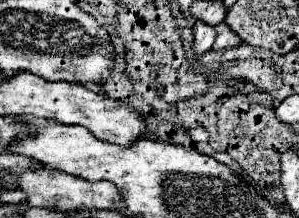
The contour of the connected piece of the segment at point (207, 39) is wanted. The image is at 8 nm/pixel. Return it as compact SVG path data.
M197 20L193 26L193 54L195 54L195 58L199 58L207 50L211 50L213 42L215 42L215 30Z

